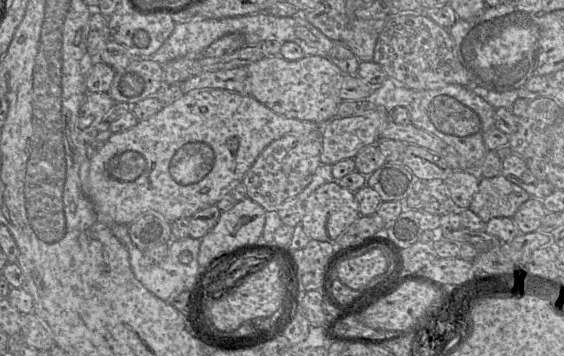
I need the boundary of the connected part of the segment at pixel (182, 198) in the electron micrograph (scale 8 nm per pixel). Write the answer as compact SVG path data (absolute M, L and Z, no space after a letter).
M195 89L182 94L152 117L139 121L132 128L113 133L101 145L91 148L89 161L85 161L80 168L81 186L85 195L93 203L101 219L107 224L130 224L145 212L157 212L170 222L179 218L190 218L198 211L216 205L219 199L236 184L242 182L247 171L254 164L260 153L273 141L288 134L320 134L322 125L311 121L281 116L249 94L240 94L224 89Z

